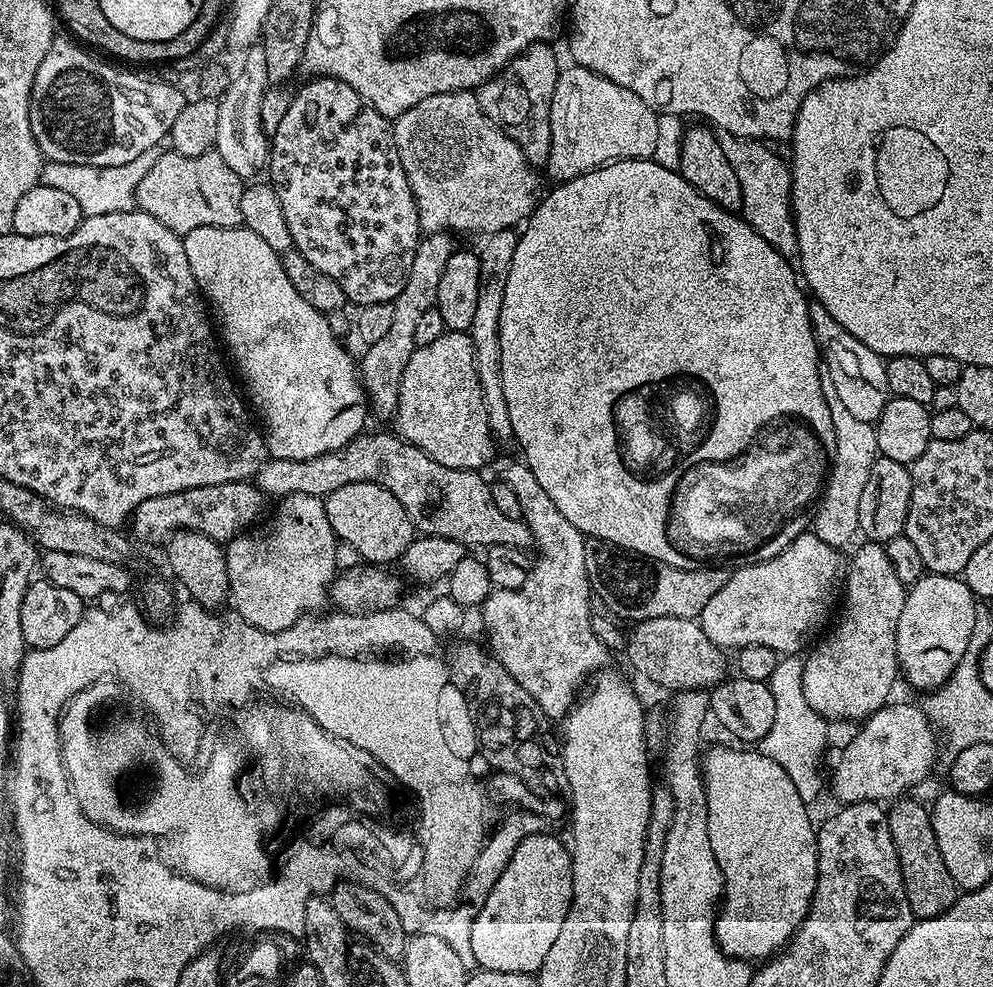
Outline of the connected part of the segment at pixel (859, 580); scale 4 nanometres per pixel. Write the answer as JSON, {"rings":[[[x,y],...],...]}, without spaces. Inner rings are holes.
{"rings":[[[875,542],[861,543],[861,548],[847,561],[846,575],[842,580],[842,600],[844,596],[844,613],[840,621],[828,632],[828,637],[813,650],[809,656],[803,657],[804,673],[802,674],[802,690],[805,691],[806,702],[818,715],[830,720],[854,720],[863,722],[889,703],[892,687],[898,680],[896,662],[896,631],[898,618],[902,614],[902,606],[906,595],[906,585],[894,574],[890,566],[890,558],[886,558],[886,550]]]}

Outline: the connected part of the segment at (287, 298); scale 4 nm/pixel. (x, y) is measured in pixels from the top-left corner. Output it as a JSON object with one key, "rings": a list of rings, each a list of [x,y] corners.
{"rings":[[[202,226],[202,227],[201,227],[201,228],[199,228],[199,229],[198,229],[198,230],[190,230],[190,231],[189,231],[189,232],[185,232],[185,233],[183,233],[183,236],[182,236],[182,239],[183,239],[183,242],[184,242],[184,249],[185,249],[185,250],[186,250],[186,262],[190,262],[190,270],[191,270],[191,271],[192,271],[192,273],[193,273],[193,274],[194,274],[194,278],[195,278],[195,279],[196,279],[196,284],[197,284],[197,286],[199,286],[199,287],[200,287],[200,295],[201,295],[201,296],[203,296],[203,297],[204,297],[204,299],[205,299],[205,301],[206,301],[206,304],[207,304],[207,307],[208,307],[208,308],[209,308],[209,309],[210,309],[210,312],[211,312],[211,315],[212,315],[212,316],[213,316],[213,317],[214,317],[214,320],[215,320],[215,323],[216,323],[216,324],[217,324],[217,325],[218,325],[218,336],[219,336],[219,339],[220,339],[220,340],[221,340],[221,341],[222,341],[222,344],[223,344],[223,347],[224,347],[224,348],[225,348],[225,349],[226,349],[226,352],[227,352],[227,348],[226,348],[226,347],[228,347],[228,352],[229,352],[229,353],[228,353],[228,352],[227,352],[227,355],[228,355],[228,356],[229,356],[229,357],[230,357],[230,360],[231,360],[231,356],[230,356],[230,355],[232,355],[232,360],[233,360],[233,361],[232,361],[232,360],[231,360],[231,363],[232,363],[232,364],[233,364],[233,365],[234,365],[234,368],[235,368],[235,364],[234,364],[234,363],[236,363],[236,368],[237,368],[237,370],[238,370],[238,371],[240,371],[240,376],[241,376],[241,377],[240,377],[240,376],[239,376],[239,379],[240,379],[240,380],[241,380],[241,381],[243,381],[243,380],[242,380],[242,379],[244,379],[244,380],[248,380],[248,396],[249,396],[249,397],[248,397],[248,396],[247,396],[247,399],[248,399],[248,400],[249,400],[249,401],[250,401],[250,404],[251,404],[251,400],[250,400],[250,399],[252,399],[252,404],[253,404],[253,406],[254,406],[254,407],[256,407],[256,412],[257,412],[257,414],[258,414],[258,415],[260,415],[260,420],[261,420],[261,421],[260,421],[260,420],[259,420],[259,423],[260,423],[260,424],[261,424],[261,425],[262,425],[262,435],[263,435],[263,437],[264,437],[264,442],[265,442],[265,444],[267,444],[267,445],[268,445],[268,454],[269,454],[269,457],[271,457],[271,459],[274,459],[274,460],[309,460],[309,459],[310,459],[310,458],[318,458],[318,457],[319,457],[319,456],[321,456],[321,455],[322,455],[322,454],[326,454],[326,453],[327,453],[327,452],[336,452],[336,451],[338,451],[338,449],[339,449],[339,448],[345,448],[345,447],[346,447],[346,445],[347,445],[347,444],[349,444],[349,442],[350,442],[350,441],[351,441],[351,440],[354,440],[354,439],[356,439],[356,437],[357,437],[357,436],[359,436],[359,435],[361,435],[361,432],[362,432],[362,429],[363,429],[363,428],[360,428],[360,427],[362,427],[362,426],[363,426],[363,424],[364,424],[364,408],[365,408],[365,405],[364,405],[364,403],[365,403],[365,400],[366,400],[366,397],[365,397],[365,394],[364,394],[364,390],[363,390],[363,387],[362,387],[362,385],[361,385],[361,382],[360,382],[360,374],[359,374],[359,371],[358,371],[358,364],[357,364],[357,361],[356,361],[356,360],[355,360],[355,359],[354,359],[354,356],[353,356],[353,360],[352,360],[352,356],[351,356],[351,354],[350,354],[350,353],[348,353],[348,352],[344,352],[344,348],[343,348],[343,346],[342,346],[342,345],[340,345],[340,344],[343,344],[343,343],[341,343],[341,341],[340,341],[340,340],[339,340],[339,339],[338,339],[338,337],[337,337],[337,336],[335,336],[335,334],[333,334],[333,333],[332,333],[332,332],[331,332],[331,326],[330,326],[330,324],[329,324],[329,317],[328,317],[328,316],[327,316],[327,315],[325,315],[325,313],[323,313],[323,312],[319,312],[319,311],[318,311],[318,310],[316,310],[316,309],[314,309],[314,308],[313,308],[313,307],[312,307],[312,306],[310,306],[310,305],[309,305],[309,303],[307,303],[307,302],[306,302],[306,301],[305,301],[305,299],[303,299],[303,298],[302,298],[302,297],[301,297],[301,295],[299,295],[299,294],[298,294],[298,293],[297,293],[297,291],[296,291],[296,290],[294,290],[294,287],[293,287],[293,283],[291,283],[291,282],[290,282],[290,280],[289,280],[289,278],[288,278],[288,277],[287,277],[287,276],[286,276],[286,270],[284,270],[284,269],[283,269],[283,262],[282,262],[282,260],[281,260],[281,257],[282,257],[282,256],[281,256],[281,253],[278,253],[278,252],[275,252],[275,251],[274,251],[274,250],[270,250],[270,246],[269,246],[269,245],[268,245],[268,244],[267,244],[267,242],[265,242],[265,240],[264,240],[264,239],[262,239],[262,238],[258,238],[258,234],[254,234],[254,230],[250,230],[250,229],[249,229],[249,228],[246,228],[246,227],[243,227],[243,226],[241,226],[241,227],[238,227],[238,228],[215,228],[215,227],[214,227],[214,226]]]}

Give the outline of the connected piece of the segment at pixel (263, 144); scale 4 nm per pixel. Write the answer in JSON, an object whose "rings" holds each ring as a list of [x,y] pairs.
{"rings":[[[256,56],[256,60],[248,64],[248,72],[244,72],[244,76],[235,74],[240,77],[240,88],[228,88],[218,101],[218,138],[214,151],[226,166],[230,166],[230,170],[234,170],[234,174],[256,178],[259,172],[265,171],[270,151],[270,140],[260,117],[260,103],[266,91],[266,64],[260,64],[260,56]]]}

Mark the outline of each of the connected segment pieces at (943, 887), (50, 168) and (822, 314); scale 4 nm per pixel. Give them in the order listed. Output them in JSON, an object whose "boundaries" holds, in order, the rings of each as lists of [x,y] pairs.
{"boundaries":[[[[908,799],[891,801],[887,809],[888,825],[902,870],[906,902],[910,902],[913,917],[929,920],[945,912],[956,901],[958,889],[954,878],[950,878],[950,870],[946,870],[946,862],[942,862],[942,850],[938,850],[938,838],[934,838],[931,811],[918,801]]],[[[151,148],[138,154],[134,162],[126,162],[126,166],[110,166],[109,168],[70,162],[48,162],[45,163],[44,172],[40,175],[40,183],[54,186],[54,190],[62,190],[65,194],[72,195],[78,202],[78,206],[82,206],[85,216],[131,212],[136,202],[138,182],[142,182],[146,170],[154,166],[157,155],[157,149]]],[[[818,302],[809,303],[808,313],[814,330],[814,338],[822,353],[822,367],[828,372],[837,390],[837,401],[844,408],[851,409],[858,422],[875,425],[890,399],[886,386],[886,363],[870,346],[862,346],[850,330],[842,330],[834,318]]]]}

